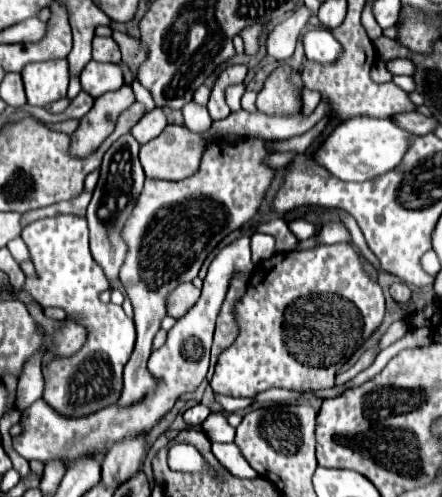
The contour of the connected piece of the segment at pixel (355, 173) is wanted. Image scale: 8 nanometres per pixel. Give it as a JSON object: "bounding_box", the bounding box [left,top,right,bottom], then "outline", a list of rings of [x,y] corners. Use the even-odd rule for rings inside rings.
{"bounding_box":[315,118,413,182],"outline":[[[349,118],[341,122],[321,144],[321,150],[315,156],[315,162],[325,166],[333,176],[345,182],[365,182],[369,178],[377,178],[395,170],[409,150],[413,134],[399,128],[393,120],[375,120],[375,118]]]}

